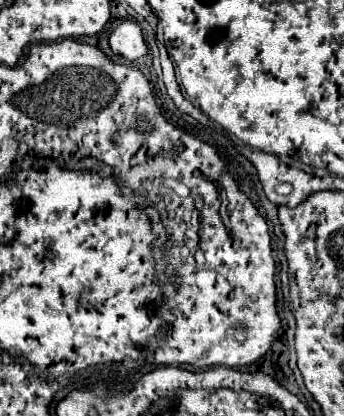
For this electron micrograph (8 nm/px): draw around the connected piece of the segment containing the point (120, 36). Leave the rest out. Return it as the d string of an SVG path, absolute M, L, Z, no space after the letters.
M123 20L117 28L113 28L109 36L109 44L111 50L127 62L135 62L147 54L141 28L133 20Z

